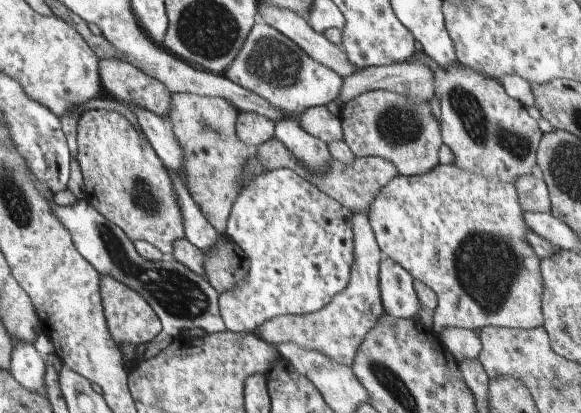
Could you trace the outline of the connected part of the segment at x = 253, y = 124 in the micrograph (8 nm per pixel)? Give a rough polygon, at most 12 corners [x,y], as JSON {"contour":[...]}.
{"contour":[[241,112],[234,134],[250,149],[274,136],[274,123]]}

